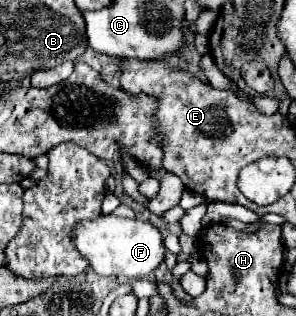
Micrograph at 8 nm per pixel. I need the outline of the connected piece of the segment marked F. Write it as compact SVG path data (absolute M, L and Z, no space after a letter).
M109 214L95 220L83 220L73 232L73 242L99 276L117 276L123 280L145 278L153 274L165 260L165 244L161 232L153 224L137 218L129 220Z

